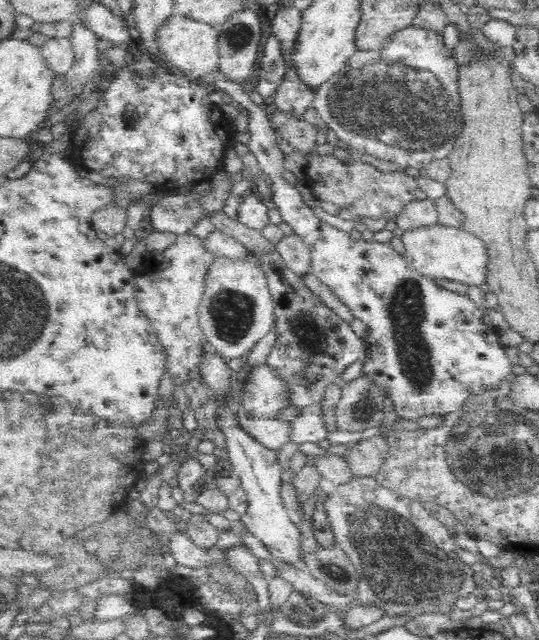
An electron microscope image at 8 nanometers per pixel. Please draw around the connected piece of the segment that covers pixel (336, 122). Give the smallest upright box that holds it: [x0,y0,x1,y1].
[313,25,464,170]

